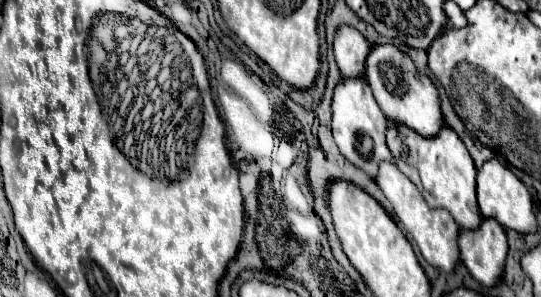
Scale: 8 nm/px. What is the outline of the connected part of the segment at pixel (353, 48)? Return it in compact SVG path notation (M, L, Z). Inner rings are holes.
M340 26L334 34L334 56L344 78L362 76L364 62L370 52L366 38L352 26Z

